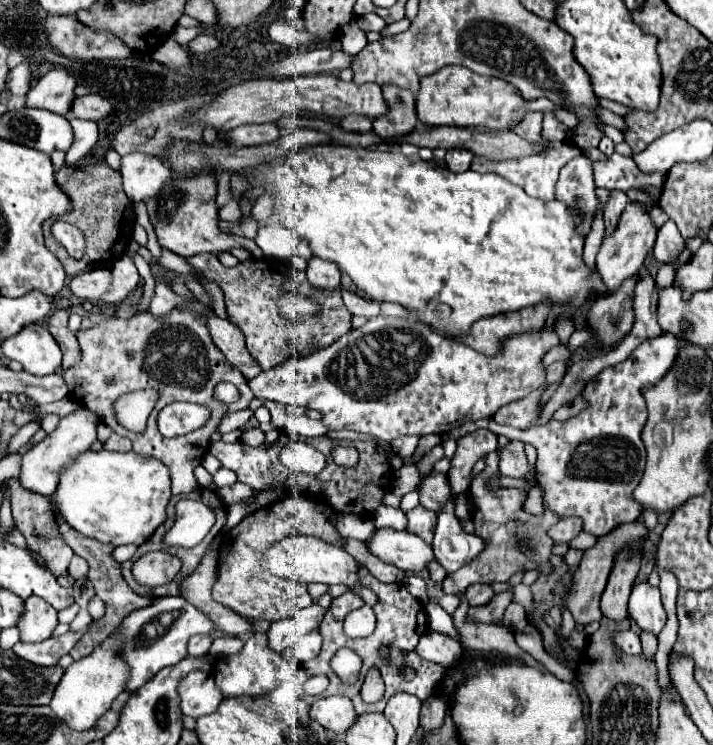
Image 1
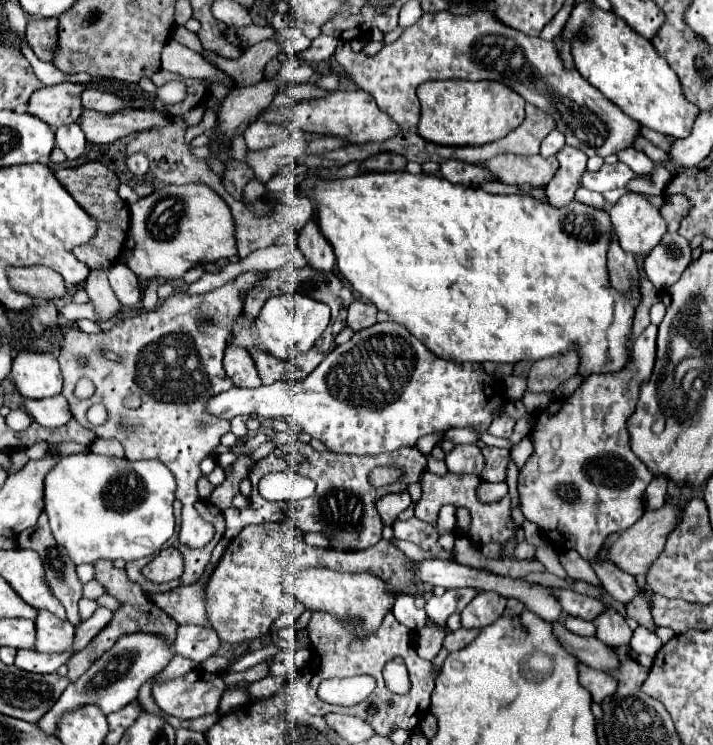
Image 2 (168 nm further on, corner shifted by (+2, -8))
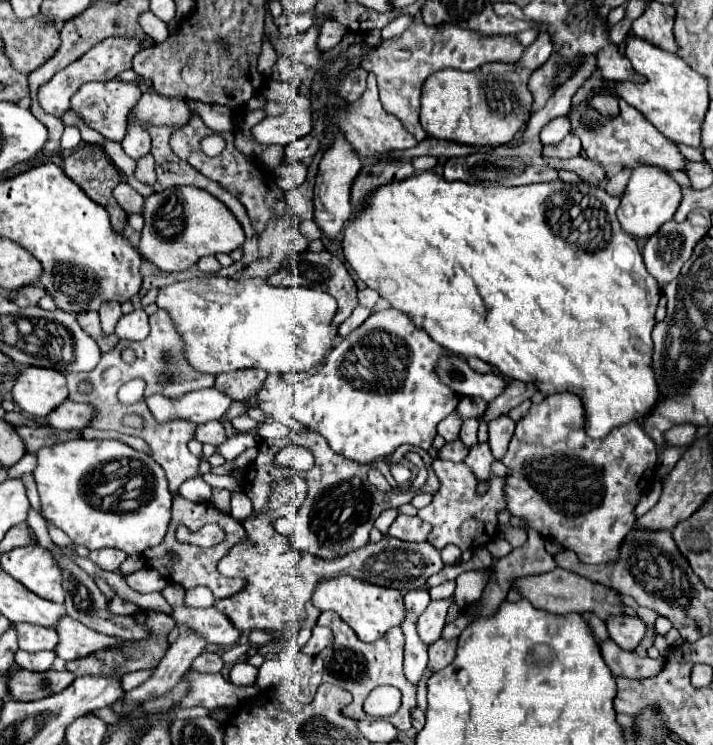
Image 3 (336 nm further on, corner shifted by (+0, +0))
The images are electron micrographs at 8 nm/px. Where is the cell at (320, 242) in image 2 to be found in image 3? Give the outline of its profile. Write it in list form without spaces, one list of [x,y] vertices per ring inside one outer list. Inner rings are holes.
[[[339,134],[333,142],[333,146],[323,154],[321,164],[319,164],[319,176],[315,182],[313,190],[313,222],[321,228],[325,238],[335,238],[341,230],[343,224],[351,218],[353,206],[351,206],[351,184],[355,180],[355,174],[361,170],[361,160],[351,146],[347,146],[343,134]]]

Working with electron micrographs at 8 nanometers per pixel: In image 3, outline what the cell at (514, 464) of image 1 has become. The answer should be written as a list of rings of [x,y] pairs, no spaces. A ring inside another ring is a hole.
[[[487,442],[471,446],[469,456],[465,458],[465,464],[471,466],[471,470],[475,470],[475,476],[477,476],[477,478],[483,478],[483,480],[487,480],[487,478],[491,476],[491,466],[493,466],[493,462],[495,462],[495,458],[493,458],[491,448],[489,448]]]

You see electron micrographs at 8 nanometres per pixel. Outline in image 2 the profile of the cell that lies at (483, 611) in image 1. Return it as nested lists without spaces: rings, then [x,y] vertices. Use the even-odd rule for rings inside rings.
[[[463,628],[449,632],[445,642],[443,642],[443,648],[449,650],[449,652],[457,652],[457,650],[465,648],[469,642],[473,642],[477,634],[479,634],[479,630],[463,630]]]

